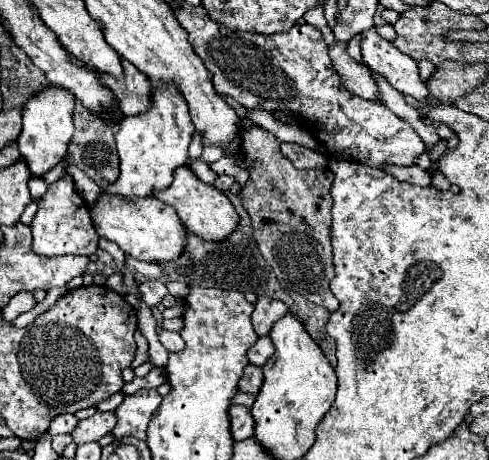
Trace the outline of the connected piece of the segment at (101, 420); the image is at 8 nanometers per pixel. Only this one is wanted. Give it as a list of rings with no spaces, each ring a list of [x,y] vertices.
[[[96,412],[94,416],[80,420],[76,430],[72,432],[76,444],[86,444],[86,442],[98,442],[104,434],[108,434],[116,424],[116,414],[114,412]]]

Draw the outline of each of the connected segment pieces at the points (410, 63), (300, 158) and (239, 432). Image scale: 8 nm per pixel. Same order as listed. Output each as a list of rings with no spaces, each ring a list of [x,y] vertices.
[[[374,26],[362,30],[358,36],[362,38],[360,48],[364,62],[374,72],[386,76],[398,92],[410,94],[416,100],[426,100],[426,86],[418,74],[416,62],[410,56],[402,54],[390,40],[382,38]]]
[[[282,142],[280,150],[286,158],[292,160],[292,164],[296,168],[316,168],[316,166],[326,166],[328,158],[316,150],[304,148],[300,144],[290,144],[290,142]]]
[[[232,406],[230,408],[230,420],[232,420],[232,436],[234,440],[246,440],[254,436],[254,418],[252,412],[246,406]]]

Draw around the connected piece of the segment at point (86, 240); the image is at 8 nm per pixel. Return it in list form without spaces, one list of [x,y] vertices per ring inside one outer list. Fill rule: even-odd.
[[[68,172],[60,180],[48,186],[48,190],[38,200],[38,212],[30,224],[32,228],[32,248],[42,256],[60,256],[60,254],[82,254],[90,256],[98,248],[98,234],[92,226],[88,206],[84,198],[76,192],[74,180]]]

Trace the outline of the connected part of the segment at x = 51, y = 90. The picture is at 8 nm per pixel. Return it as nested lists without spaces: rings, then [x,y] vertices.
[[[46,86],[32,94],[22,106],[22,134],[18,136],[18,148],[28,162],[32,176],[42,176],[52,166],[60,164],[68,154],[68,144],[74,132],[74,102],[76,98],[58,86]]]

